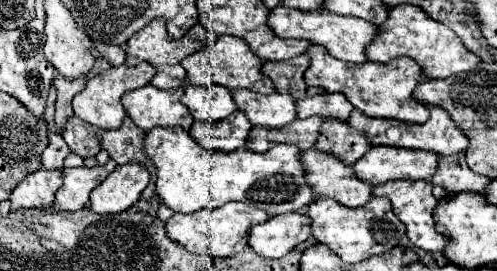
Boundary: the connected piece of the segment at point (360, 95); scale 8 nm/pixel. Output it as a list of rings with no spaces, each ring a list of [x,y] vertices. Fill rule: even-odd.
[[[309,45],[305,51],[311,57],[311,67],[305,71],[305,83],[323,87],[325,93],[343,93],[353,107],[371,117],[387,117],[399,119],[407,123],[423,123],[427,121],[427,107],[415,99],[411,99],[411,91],[417,87],[421,71],[413,59],[401,57],[389,63],[373,63],[365,61],[363,65],[343,63],[319,45]]]

